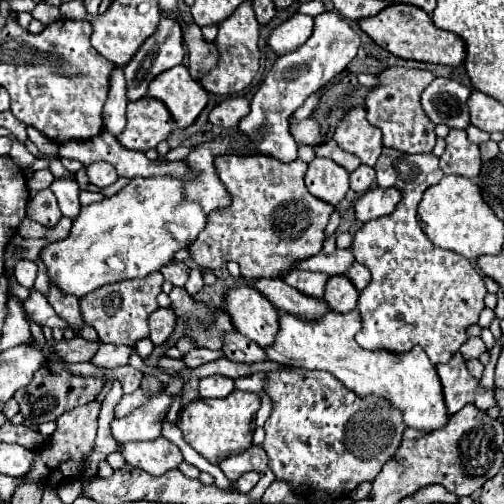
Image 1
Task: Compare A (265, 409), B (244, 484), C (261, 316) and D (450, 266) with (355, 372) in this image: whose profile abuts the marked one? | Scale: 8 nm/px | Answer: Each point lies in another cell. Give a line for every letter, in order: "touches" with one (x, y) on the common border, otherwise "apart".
A: apart
B: apart
C: touches (276, 333)
D: touches (388, 350)

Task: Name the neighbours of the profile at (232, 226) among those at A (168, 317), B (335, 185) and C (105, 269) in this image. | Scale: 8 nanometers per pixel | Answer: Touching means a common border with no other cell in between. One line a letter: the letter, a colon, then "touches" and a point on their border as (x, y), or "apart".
A: apart
B: touches (313, 194)
C: touches (225, 189)

